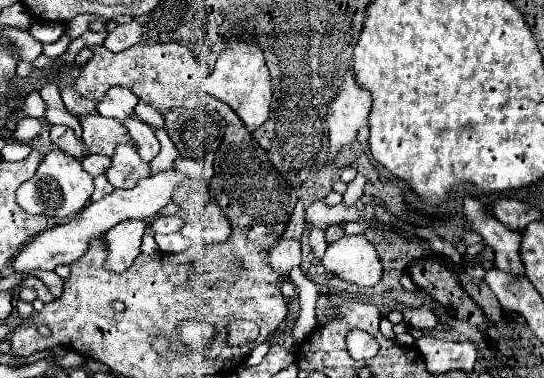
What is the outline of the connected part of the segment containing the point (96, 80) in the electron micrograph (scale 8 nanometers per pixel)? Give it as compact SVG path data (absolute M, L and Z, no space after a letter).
M142 41L122 53L112 53L112 51L106 51L104 47L92 47L94 55L80 69L80 75L74 81L72 89L78 95L98 103L104 99L110 87L122 85L132 89L142 101L152 105L162 115L166 115L170 109L176 109L176 107L184 107L184 109L196 107L200 83L208 77L210 71L196 57L172 57L172 51L176 49L186 49L186 45Z

